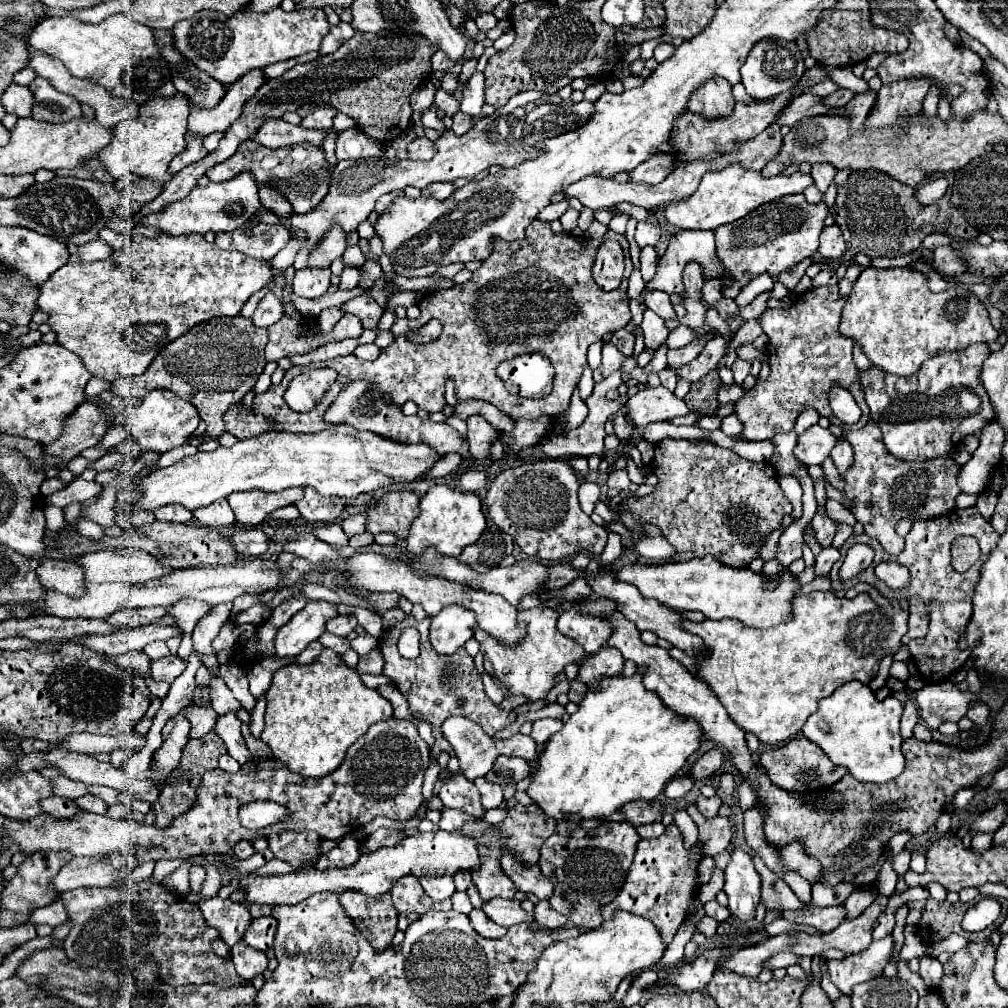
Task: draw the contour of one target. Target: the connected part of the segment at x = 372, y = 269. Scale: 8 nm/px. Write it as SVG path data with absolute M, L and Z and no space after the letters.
M366 261L362 265L362 277L360 277L358 287L364 291L370 291L374 287L376 279L382 279L382 277L384 277L384 271L382 271L380 263L378 261Z

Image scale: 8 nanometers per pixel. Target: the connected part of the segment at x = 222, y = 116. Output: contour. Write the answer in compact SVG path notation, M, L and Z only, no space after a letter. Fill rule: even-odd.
M254 69L240 77L226 95L222 97L222 103L218 103L212 109L202 109L196 105L190 105L188 115L188 131L194 135L210 135L210 133L224 133L242 113L244 103L258 91L258 87L264 83L264 71Z

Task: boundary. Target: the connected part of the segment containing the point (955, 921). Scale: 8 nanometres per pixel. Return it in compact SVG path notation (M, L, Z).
M979 895L975 900L970 903L948 903L948 901L934 901L928 899L926 907L922 911L922 917L916 925L920 937L926 943L938 943L946 937L950 937L952 933L956 935L964 935L960 921L964 917L964 913L976 904L983 896Z

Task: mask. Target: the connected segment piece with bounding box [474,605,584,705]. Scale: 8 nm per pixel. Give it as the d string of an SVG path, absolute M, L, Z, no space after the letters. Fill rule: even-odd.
M544 605L526 611L520 609L518 619L528 623L528 635L518 647L504 647L488 633L482 633L482 629L474 627L474 637L480 643L480 653L484 655L484 669L496 681L502 681L502 685L506 685L506 699L522 695L526 697L528 705L536 701L548 703L548 693L556 685L556 677L564 673L564 667L568 663L578 663L584 657L584 649L576 641L570 641L562 633L558 633L556 609Z

